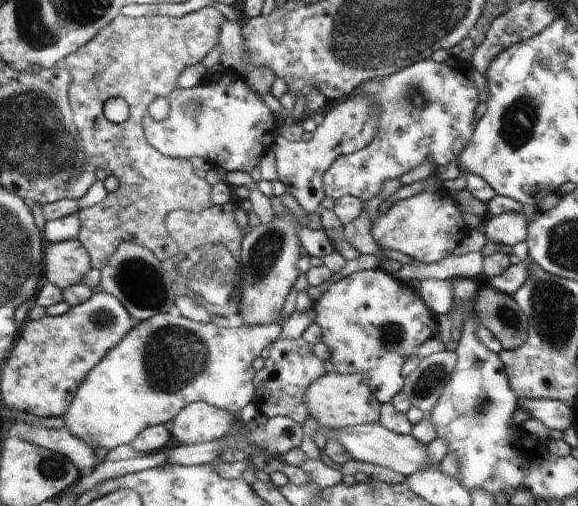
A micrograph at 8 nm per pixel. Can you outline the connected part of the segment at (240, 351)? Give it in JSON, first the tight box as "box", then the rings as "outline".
{"box":[64,313,282,450],"outline":[[[160,313],[131,330],[122,344],[112,349],[92,370],[64,420],[76,436],[83,438],[97,450],[104,447],[110,450],[122,444],[132,445],[146,429],[174,421],[188,405],[202,400],[239,415],[244,406],[255,402],[252,386],[252,378],[255,378],[252,368],[254,358],[280,339],[282,332],[280,323],[220,327],[214,323],[196,322],[184,315]]]}

